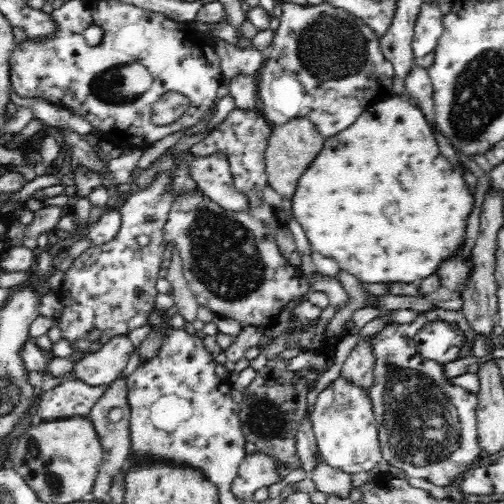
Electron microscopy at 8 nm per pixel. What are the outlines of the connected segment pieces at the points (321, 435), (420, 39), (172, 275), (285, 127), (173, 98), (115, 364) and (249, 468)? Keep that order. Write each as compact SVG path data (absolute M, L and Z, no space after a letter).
M340 376L317 396L310 422L317 440L318 454L328 467L354 474L378 467L378 462L383 459L369 391L352 385L346 377Z
M423 3L415 26L412 41L415 56L421 59L426 54L434 52L443 33L443 15L437 3Z
M168 246L168 250L171 250L174 254L165 277L173 288L173 309L177 310L186 322L192 323L197 320L196 312L198 312L199 304L196 302L196 297L188 290L188 283L182 272L180 256L174 252L172 247Z
M308 116L293 118L286 124L272 125L265 150L267 185L271 186L282 199L291 200L301 173L320 152L325 140L325 136L320 134L319 128Z
M170 91L151 107L150 119L154 126L175 126L179 118L189 112L189 100L183 94Z
M128 335L112 336L97 352L88 352L75 364L75 378L86 384L110 384L121 376L134 351Z
M258 451L246 455L229 491L239 501L252 500L256 490L278 482L276 470L277 464L272 457Z

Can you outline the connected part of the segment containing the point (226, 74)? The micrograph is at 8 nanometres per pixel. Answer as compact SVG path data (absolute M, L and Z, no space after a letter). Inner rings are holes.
M219 38L214 39L213 47L221 66L223 83L226 85L236 74L254 74L264 60L265 51L254 47L240 49Z

